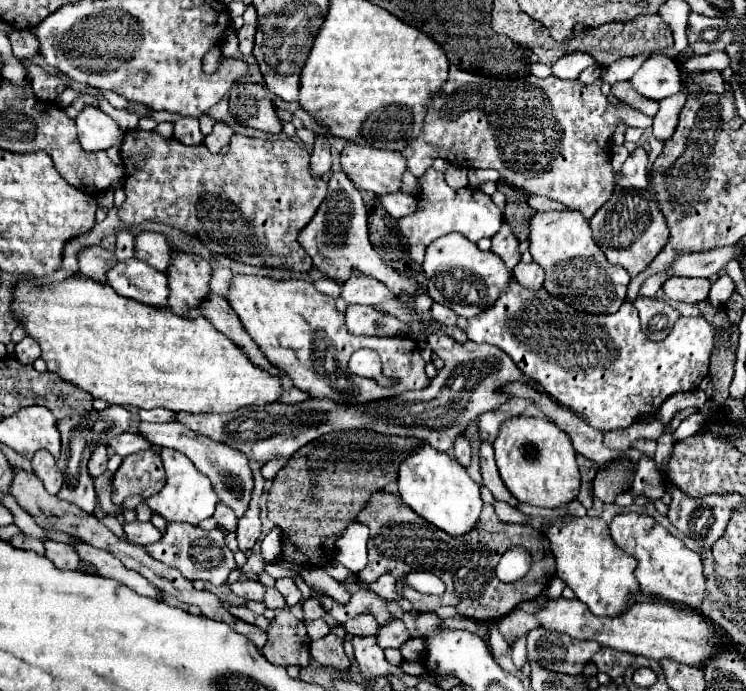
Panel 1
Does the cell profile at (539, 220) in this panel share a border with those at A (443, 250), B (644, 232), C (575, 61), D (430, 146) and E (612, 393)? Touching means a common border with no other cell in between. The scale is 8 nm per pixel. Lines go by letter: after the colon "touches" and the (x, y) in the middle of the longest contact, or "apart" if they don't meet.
A: apart
B: touches (605, 254)
C: apart
D: touches (579, 212)
E: touches (576, 308)

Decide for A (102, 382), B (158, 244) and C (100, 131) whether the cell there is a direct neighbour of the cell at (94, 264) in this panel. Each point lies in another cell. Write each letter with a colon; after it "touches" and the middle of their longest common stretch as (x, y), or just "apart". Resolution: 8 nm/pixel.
A: touches (92, 279)
B: apart
C: apart

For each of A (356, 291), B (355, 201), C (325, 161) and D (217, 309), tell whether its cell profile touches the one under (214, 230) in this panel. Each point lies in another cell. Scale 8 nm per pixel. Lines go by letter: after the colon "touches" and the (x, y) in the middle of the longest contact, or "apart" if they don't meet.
A: apart
B: touches (307, 224)
C: touches (308, 166)
D: apart

